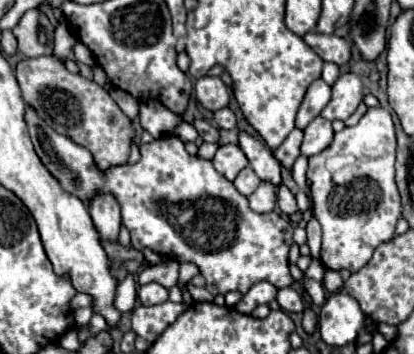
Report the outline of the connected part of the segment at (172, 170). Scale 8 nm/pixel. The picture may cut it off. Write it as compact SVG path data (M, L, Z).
M29 105L25 107L25 121L37 155L65 191L77 195L85 203L89 203L95 193L117 195L123 225L127 225L135 249L149 247L181 263L195 263L207 281L207 291L213 295L225 295L229 291L247 293L257 281L269 281L277 289L293 283L287 259L289 247L293 245L291 223L275 211L251 211L247 197L215 171L211 161L189 155L177 135L141 145L139 163L111 167L101 173L93 167L93 155L89 155L85 147L59 135Z

